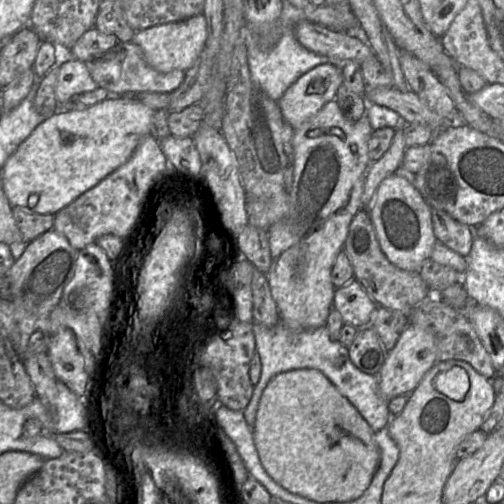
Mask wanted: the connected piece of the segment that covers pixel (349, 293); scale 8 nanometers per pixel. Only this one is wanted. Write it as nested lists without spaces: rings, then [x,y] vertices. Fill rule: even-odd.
[[[355,279],[337,288],[333,307],[340,313],[343,323],[356,328],[371,326],[377,303]]]

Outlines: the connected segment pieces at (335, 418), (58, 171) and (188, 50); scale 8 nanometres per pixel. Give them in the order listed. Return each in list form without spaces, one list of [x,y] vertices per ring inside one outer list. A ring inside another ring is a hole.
[[[296,369],[274,376],[261,395],[252,433],[269,476],[291,493],[318,503],[348,502],[360,497],[380,461],[375,432],[317,369]]]
[[[115,96],[81,110],[54,113],[18,146],[1,170],[3,190],[10,205],[54,216],[127,162],[141,140],[151,133],[153,116],[154,110],[141,102]]]
[[[203,14],[185,20],[152,26],[135,32],[133,40],[143,52],[146,62],[156,71],[168,73],[173,70],[186,71],[195,63],[204,49],[207,25]]]

